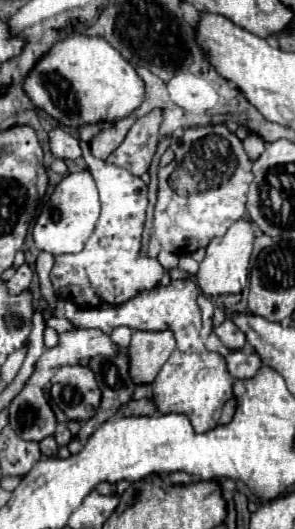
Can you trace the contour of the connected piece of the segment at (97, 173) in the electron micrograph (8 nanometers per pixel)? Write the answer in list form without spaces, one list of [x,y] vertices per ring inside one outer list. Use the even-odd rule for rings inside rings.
[[[81,142],[83,158],[91,170],[99,196],[101,196],[101,216],[99,222],[79,254],[61,254],[55,256],[55,266],[51,270],[51,282],[59,300],[69,300],[79,308],[95,308],[107,302],[103,292],[111,286],[111,276],[115,274],[115,304],[123,304],[139,292],[153,290],[163,278],[163,266],[157,258],[141,254],[141,234],[147,212],[147,186],[139,176],[133,176],[125,168],[109,164],[105,160],[93,158],[89,146]],[[73,286],[73,290],[71,290]],[[101,294],[101,296],[99,296]]]

